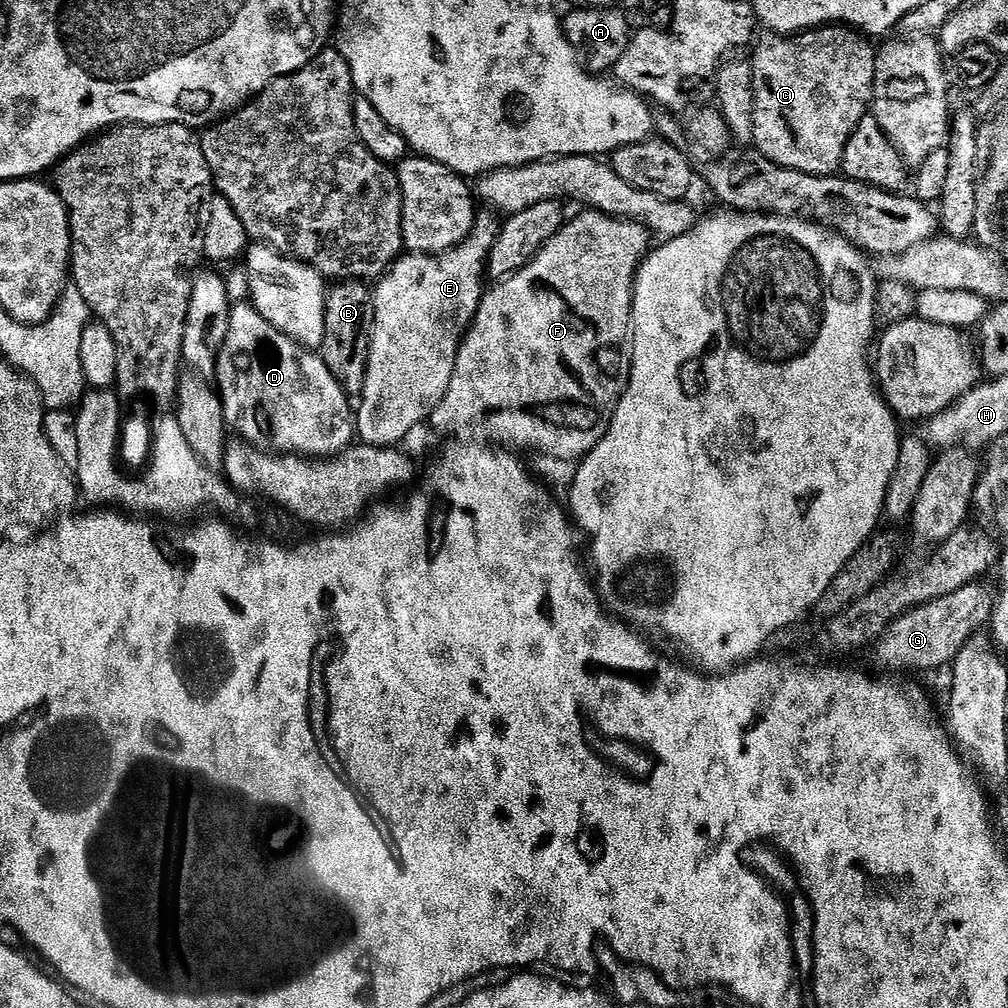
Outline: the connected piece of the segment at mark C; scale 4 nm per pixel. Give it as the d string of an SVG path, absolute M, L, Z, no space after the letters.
M821 26L815 30L809 30L799 34L765 34L759 37L755 45L756 53L750 56L752 65L752 89L756 105L754 106L754 147L757 152L770 158L779 168L798 170L802 174L811 176L835 176L841 171L844 162L846 144L850 142L850 136L862 122L864 116L869 115L874 94L874 74L876 73L877 45L863 31L851 26Z

